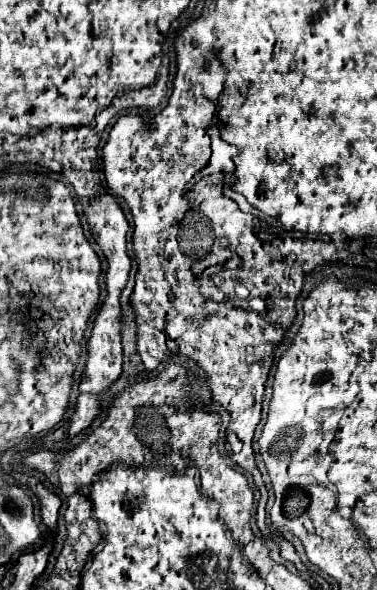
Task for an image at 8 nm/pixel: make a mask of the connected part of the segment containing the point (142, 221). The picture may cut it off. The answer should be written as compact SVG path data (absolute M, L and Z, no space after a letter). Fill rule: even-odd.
M207 50L201 58L193 58L193 62L181 62L181 66L187 68L179 68L179 74L185 76L177 80L183 82L175 84L167 108L153 118L151 130L145 128L139 116L119 118L103 148L103 166L109 188L127 202L135 224L133 250L139 272L131 304L137 314L137 350L141 360L147 370L155 370L173 356L187 356L205 372L211 398L229 410L231 416L231 434L227 434L227 438L231 438L227 442L229 456L252 474L261 494L256 524L266 537L270 536L266 524L268 492L251 450L251 438L261 420L261 400L274 358L273 348L283 340L287 322L291 326L295 318L295 300L301 292L303 276L325 260L315 240L259 240L253 228L261 228L261 220L241 212L237 204L223 194L223 174L203 176L185 190L192 178L208 164L211 155L211 138L207 130L213 126L213 108L217 108L217 104L203 96L201 88L201 76L207 70L209 58L213 58L213 50ZM221 240L227 240L229 248L221 248ZM229 252L247 256L247 270L251 270L251 274L247 274L251 280L247 282L249 290L257 290L257 296L265 300L267 310L245 310L249 308L247 300L241 302L241 306L231 306L231 318L211 318L213 330L217 332L217 346L207 346L211 322L203 312L205 298L199 292L197 280L209 266L209 254L213 260L211 266L217 266L227 262Z

